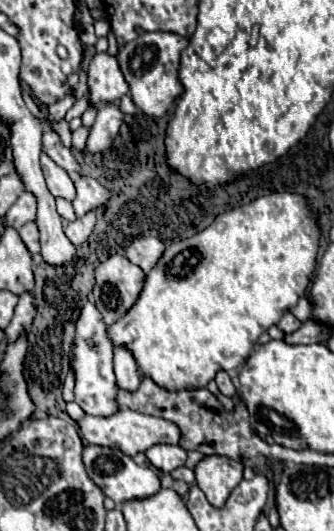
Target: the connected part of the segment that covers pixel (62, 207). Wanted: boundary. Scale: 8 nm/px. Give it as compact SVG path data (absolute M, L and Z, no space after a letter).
M55 198L55 202L57 202L57 212L59 212L61 218L65 218L65 220L75 220L75 218L77 218L75 212L71 210L71 202L69 202L69 200L65 200L65 198Z

